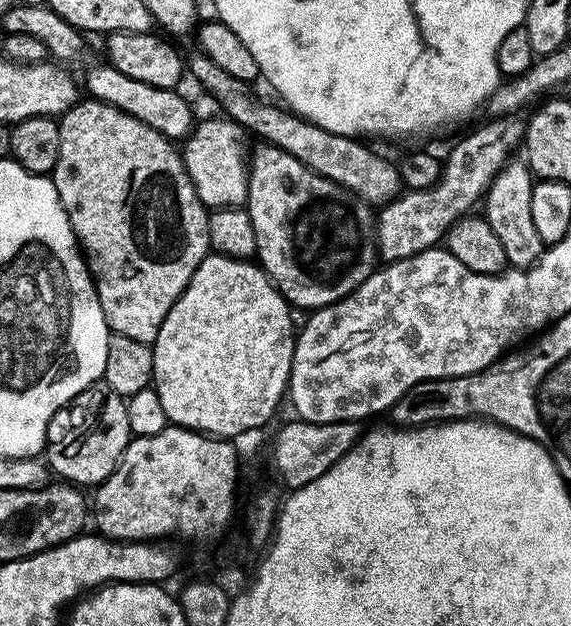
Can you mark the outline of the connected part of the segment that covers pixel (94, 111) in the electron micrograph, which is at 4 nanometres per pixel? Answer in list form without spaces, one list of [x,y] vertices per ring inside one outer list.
[[[86,97],[75,103],[69,111],[61,116],[58,128],[60,129],[60,157],[56,157],[56,165],[52,172],[54,188],[60,197],[60,205],[64,205],[64,209],[68,213],[68,221],[72,225],[74,236],[78,238],[78,246],[85,258],[86,266],[90,268],[90,275],[94,279],[94,288],[100,301],[100,309],[104,309],[106,324],[110,326],[113,334],[132,337],[141,343],[153,344],[155,337],[160,333],[160,325],[164,321],[164,317],[168,317],[168,309],[172,309],[172,305],[176,305],[176,301],[184,293],[188,281],[192,281],[192,273],[196,273],[196,269],[206,260],[210,251],[208,208],[200,201],[194,183],[188,177],[186,167],[182,164],[179,148],[162,132],[144,125],[144,121],[136,121],[136,117],[132,117],[112,105]]]

